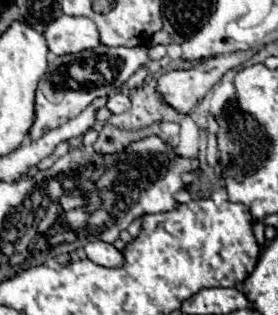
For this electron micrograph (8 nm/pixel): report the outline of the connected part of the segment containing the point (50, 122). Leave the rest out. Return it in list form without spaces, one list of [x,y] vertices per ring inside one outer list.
[[[41,79],[35,99],[35,121],[29,129],[29,137],[35,141],[43,133],[77,117],[95,97],[107,95],[113,89],[111,83],[103,83],[91,89],[55,89],[51,79]]]

